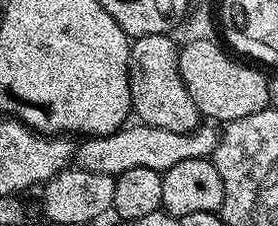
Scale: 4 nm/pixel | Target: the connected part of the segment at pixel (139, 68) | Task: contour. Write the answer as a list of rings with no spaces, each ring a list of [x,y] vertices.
[[[169,33],[159,35],[147,35],[138,37],[129,46],[129,86],[131,87],[132,112],[136,120],[143,125],[151,127],[163,127],[163,131],[177,131],[179,133],[191,133],[198,125],[202,124],[201,113],[195,107],[195,99],[187,91],[183,79],[179,75],[178,42],[172,41]]]

